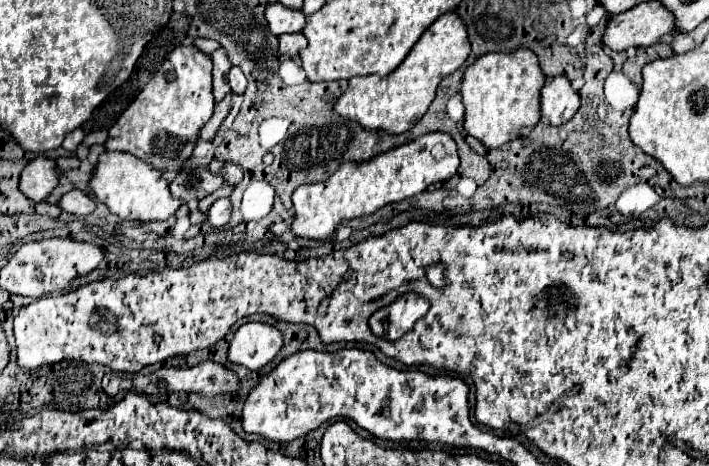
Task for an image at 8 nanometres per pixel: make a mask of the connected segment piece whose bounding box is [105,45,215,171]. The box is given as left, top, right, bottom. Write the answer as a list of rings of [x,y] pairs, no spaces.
[[[195,45],[171,51],[159,71],[109,129],[109,139],[105,143],[107,151],[131,153],[159,171],[181,171],[197,145],[201,127],[213,115],[211,67],[211,57]]]

